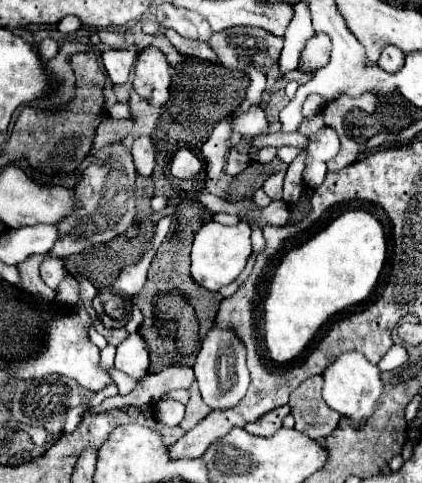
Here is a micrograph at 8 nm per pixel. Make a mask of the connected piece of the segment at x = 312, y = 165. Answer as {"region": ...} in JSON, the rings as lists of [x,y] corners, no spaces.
{"region":[[[320,127],[306,145],[306,167],[304,167],[304,181],[310,187],[318,187],[326,175],[326,163],[334,159],[340,151],[338,133],[332,127]]]}

